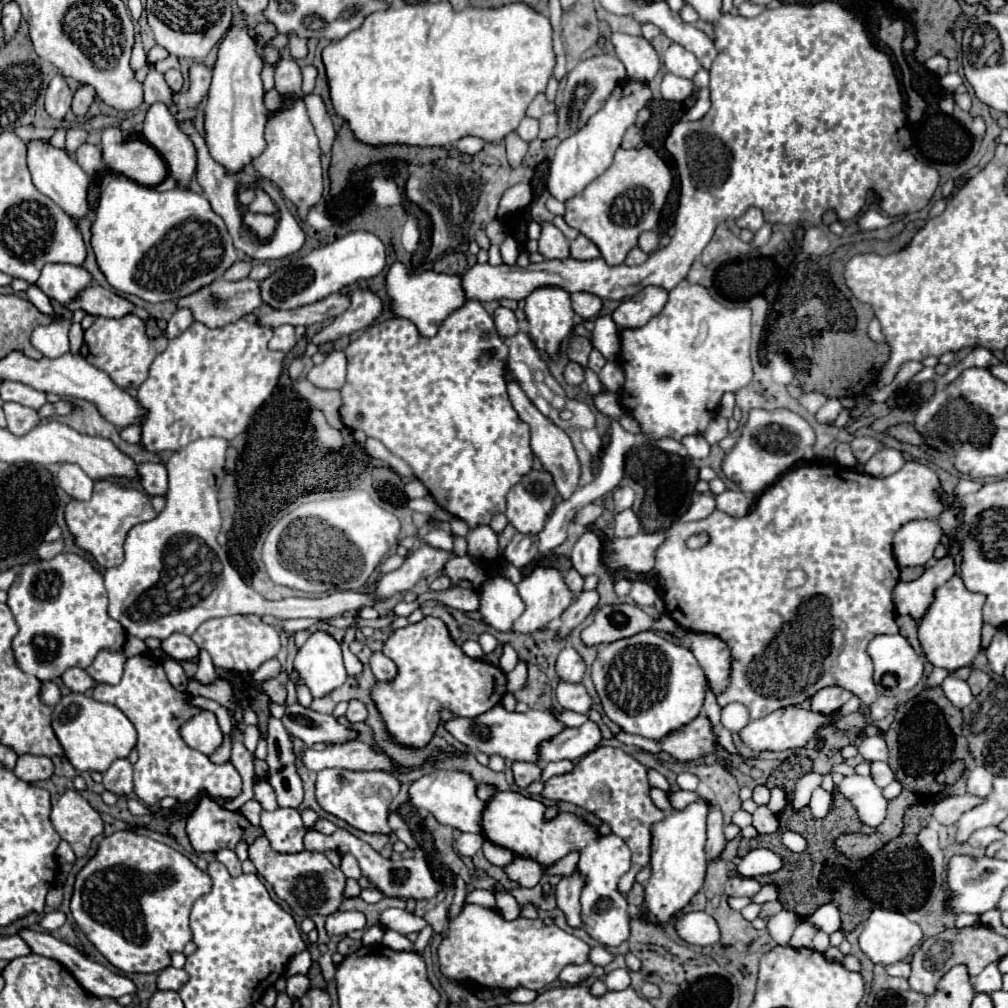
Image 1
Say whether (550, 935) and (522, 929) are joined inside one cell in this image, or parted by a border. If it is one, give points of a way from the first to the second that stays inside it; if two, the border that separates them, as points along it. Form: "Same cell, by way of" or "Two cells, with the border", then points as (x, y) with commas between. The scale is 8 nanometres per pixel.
Same cell, by way of (537, 934)

